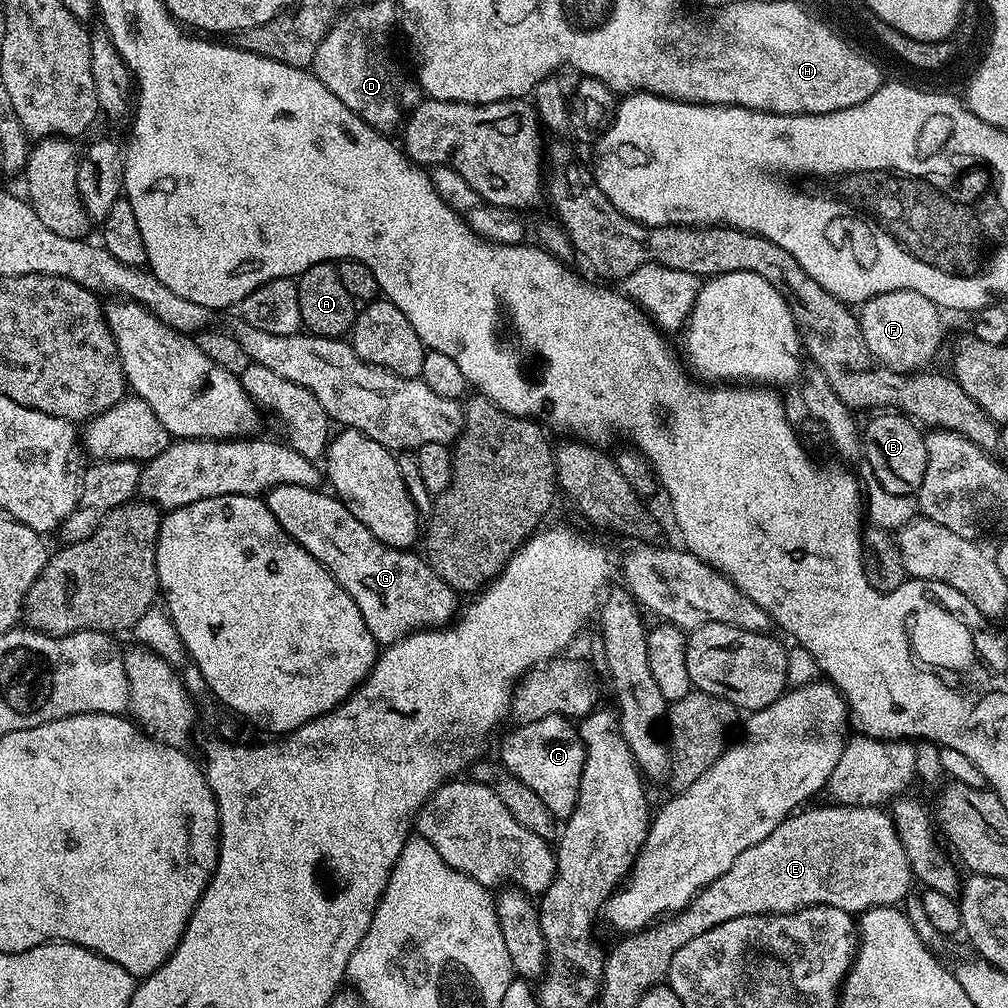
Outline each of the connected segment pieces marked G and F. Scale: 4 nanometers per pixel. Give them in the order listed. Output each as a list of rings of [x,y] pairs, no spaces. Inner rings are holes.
[[[278,486],[266,494],[266,503],[282,530],[302,545],[336,579],[338,586],[354,598],[377,645],[396,644],[413,632],[447,625],[457,615],[458,594],[434,574],[427,559],[420,554],[415,556],[412,550],[386,546],[350,514],[343,502],[325,492],[306,486]]]
[[[894,290],[870,297],[858,308],[862,338],[874,354],[888,368],[905,374],[920,370],[940,348],[944,324],[940,321],[941,309],[930,298],[910,290]]]

